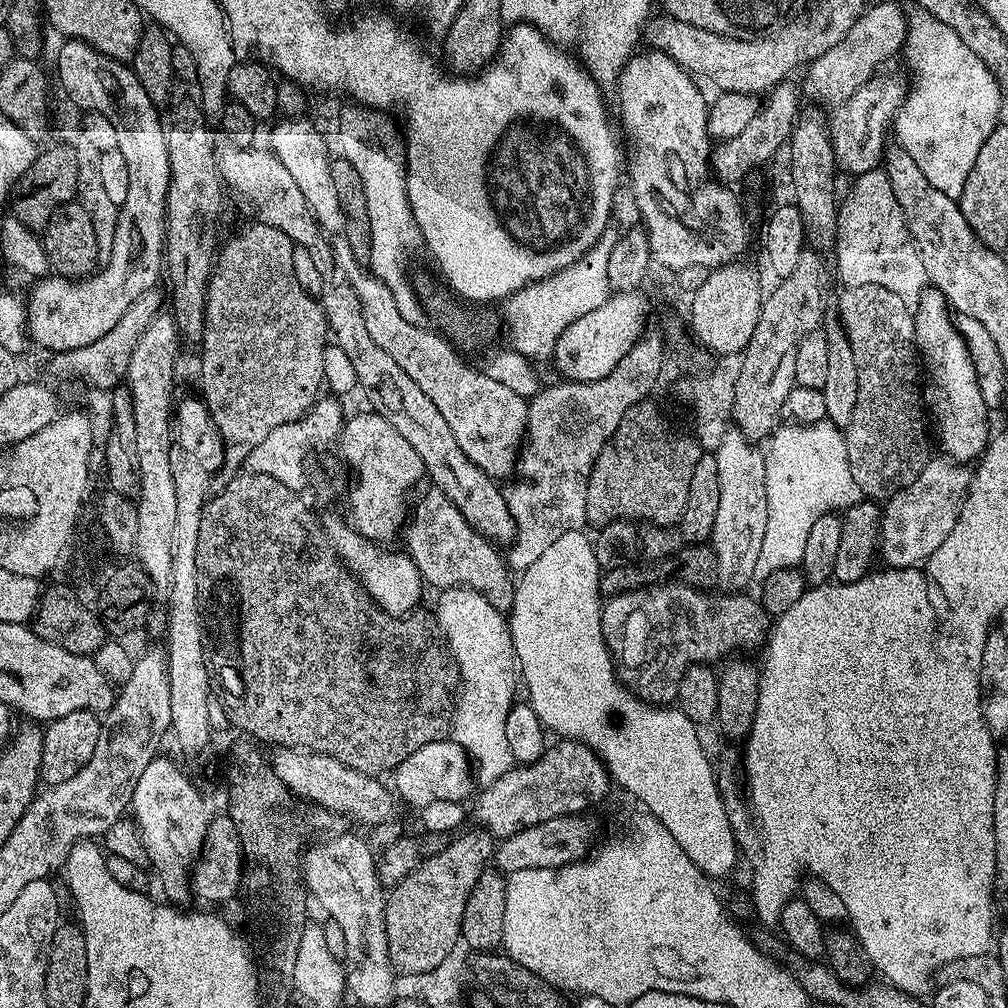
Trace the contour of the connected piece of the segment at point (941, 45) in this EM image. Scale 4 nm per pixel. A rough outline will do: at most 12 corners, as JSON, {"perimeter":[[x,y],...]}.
{"perimeter":[[908,16],[894,134],[958,198],[1002,84],[953,28]]}

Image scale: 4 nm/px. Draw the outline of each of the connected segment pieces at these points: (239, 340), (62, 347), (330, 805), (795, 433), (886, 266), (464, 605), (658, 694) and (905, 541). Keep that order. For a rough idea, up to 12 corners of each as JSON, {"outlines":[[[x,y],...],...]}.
{"outlines":[[[274,224],[223,241],[198,388],[222,491],[309,415],[330,329]],[[48,274],[27,293],[28,335],[49,353],[103,338],[102,288]],[[277,747],[285,789],[344,816],[384,824],[394,796],[333,756]],[[781,423],[763,454],[752,575],[797,567],[814,522],[862,500],[844,432]],[[887,171],[838,204],[844,288],[886,286],[915,310],[929,279]],[[445,588],[434,615],[460,671],[450,738],[487,786],[514,766],[505,613]],[[687,582],[607,597],[616,674],[675,701],[691,664],[763,645],[759,599]],[[931,457],[883,503],[878,556],[921,565],[953,532],[972,472]]]}

